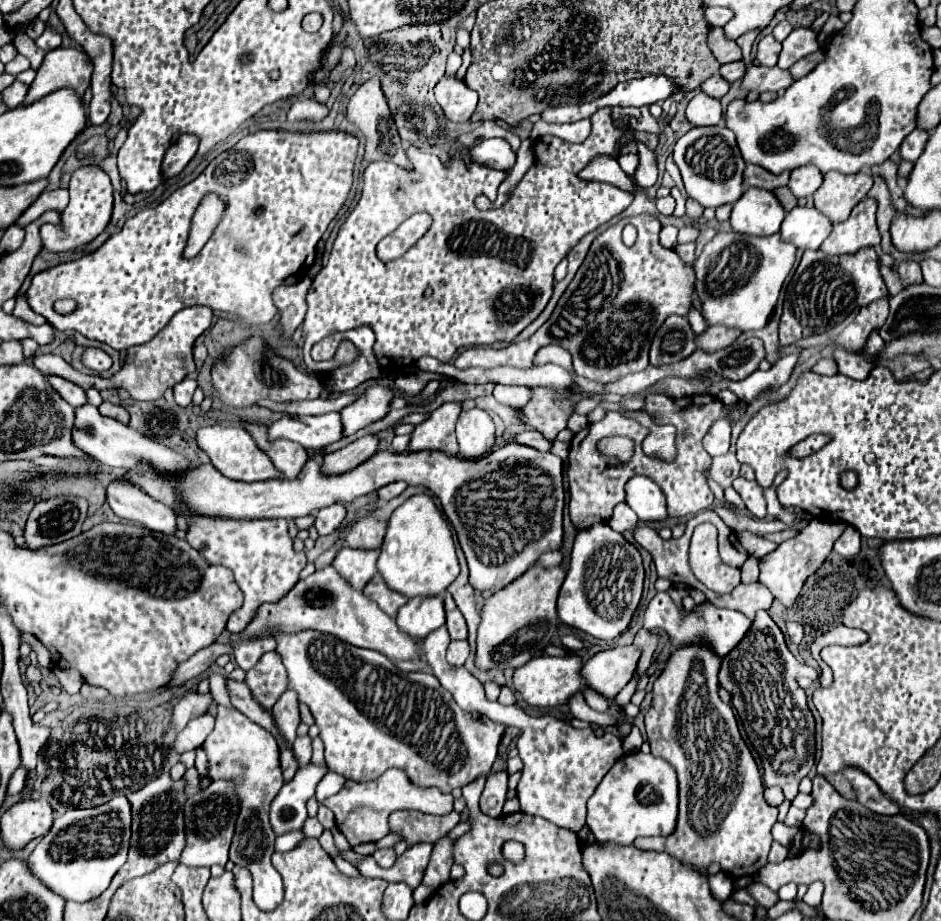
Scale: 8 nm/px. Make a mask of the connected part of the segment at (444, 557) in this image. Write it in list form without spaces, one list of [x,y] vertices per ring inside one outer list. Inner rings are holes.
[[[428,494],[410,496],[392,513],[380,547],[378,572],[388,588],[406,598],[440,596],[458,576],[460,568],[450,524]]]

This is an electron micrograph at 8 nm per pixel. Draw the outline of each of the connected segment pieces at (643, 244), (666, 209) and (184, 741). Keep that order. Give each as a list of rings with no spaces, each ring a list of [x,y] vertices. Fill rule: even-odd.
[[[654,214],[618,220],[594,238],[588,256],[558,300],[552,316],[532,338],[508,344],[506,348],[468,348],[454,360],[454,366],[460,370],[474,366],[531,367],[538,348],[558,342],[572,354],[576,374],[588,380],[614,382],[626,374],[644,370],[648,366],[650,340],[662,320],[668,314],[686,316],[692,306],[694,270],[686,268],[672,248],[660,244],[660,230],[660,218]],[[626,224],[638,228],[636,244],[630,248],[622,242],[622,228]]]
[[[669,195],[664,198],[656,199],[656,208],[657,210],[665,216],[671,216],[675,209],[675,199]]]
[[[208,712],[198,716],[198,718],[194,718],[194,720],[190,720],[188,726],[176,736],[174,750],[178,754],[182,754],[186,750],[198,748],[206,740],[206,736],[212,732],[212,728],[214,728],[214,716],[208,714]]]

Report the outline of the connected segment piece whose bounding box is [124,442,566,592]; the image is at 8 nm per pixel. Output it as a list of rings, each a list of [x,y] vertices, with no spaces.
[[[508,442],[496,452],[490,452],[486,458],[478,460],[462,460],[458,456],[448,456],[444,452],[402,452],[394,454],[392,450],[378,450],[372,458],[360,464],[356,470],[346,472],[342,476],[324,476],[320,474],[320,464],[310,458],[302,468],[296,480],[278,478],[264,482],[238,482],[220,474],[212,464],[196,464],[190,466],[182,474],[160,474],[148,462],[138,462],[136,468],[124,474],[124,480],[140,486],[150,498],[162,500],[162,504],[180,510],[186,516],[204,516],[204,518],[222,518],[222,520],[268,520],[268,518],[284,518],[292,520],[298,516],[312,514],[324,506],[334,502],[352,502],[358,496],[370,494],[390,482],[404,480],[410,486],[424,486],[442,504],[444,514],[456,530],[458,542],[466,554],[470,568],[470,584],[478,590],[496,592],[522,576],[538,556],[546,552],[554,552],[562,548],[564,530],[562,530],[562,514],[564,514],[564,476],[562,476],[564,460],[554,456],[552,452],[538,452],[530,446]]]

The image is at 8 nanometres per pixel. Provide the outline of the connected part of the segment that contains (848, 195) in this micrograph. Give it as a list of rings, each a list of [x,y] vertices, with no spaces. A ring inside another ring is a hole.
[[[826,172],[822,186],[814,192],[816,208],[830,218],[832,224],[844,222],[852,208],[866,198],[872,188],[872,176],[868,174],[838,174]]]

